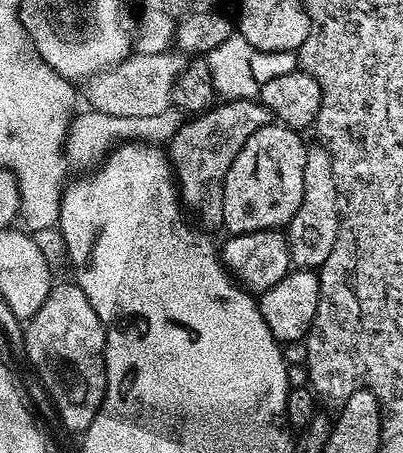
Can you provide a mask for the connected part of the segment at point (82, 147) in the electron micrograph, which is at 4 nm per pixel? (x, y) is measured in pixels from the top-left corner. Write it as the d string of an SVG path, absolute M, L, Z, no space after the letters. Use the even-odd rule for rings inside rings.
M167 108L159 115L148 118L114 118L113 115L94 111L80 112L71 123L67 133L65 156L68 166L83 171L91 171L102 162L103 158L120 143L142 141L144 143L167 143L179 130L181 117L174 108ZM179 116L179 117L178 117Z

